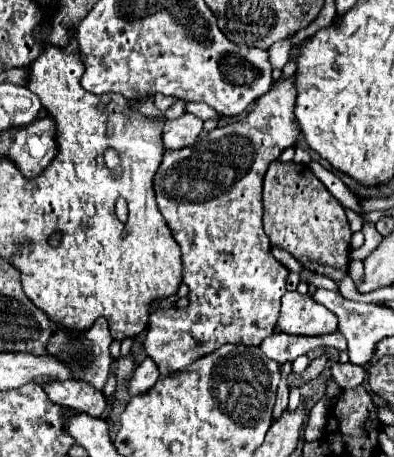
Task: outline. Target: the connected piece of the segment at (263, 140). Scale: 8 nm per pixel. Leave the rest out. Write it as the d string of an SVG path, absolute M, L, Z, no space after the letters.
M292 76L276 82L268 94L258 98L242 122L218 126L210 132L204 130L194 146L164 152L154 174L154 194L158 210L182 250L184 284L190 288L190 304L188 308L168 308L166 314L150 316L144 350L162 376L184 370L194 360L224 344L260 346L260 342L274 332L280 316L280 298L286 292L290 272L272 256L270 242L262 228L262 180L270 162L278 160L286 148L296 144L300 126L294 116L294 106L296 86Z

